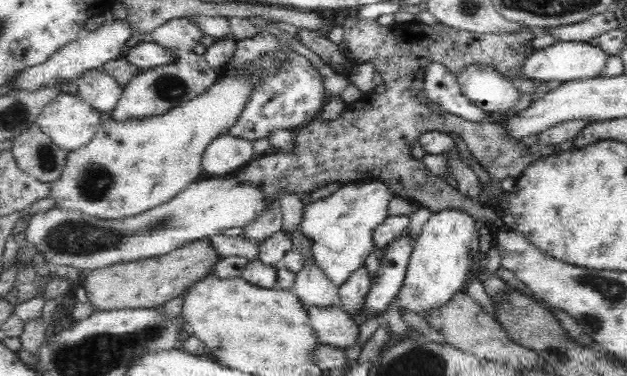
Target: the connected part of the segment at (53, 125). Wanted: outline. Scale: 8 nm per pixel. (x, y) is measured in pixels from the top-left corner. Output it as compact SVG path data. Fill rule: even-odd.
M64 91L43 108L37 125L57 146L69 152L91 142L101 124L99 115L78 94Z

